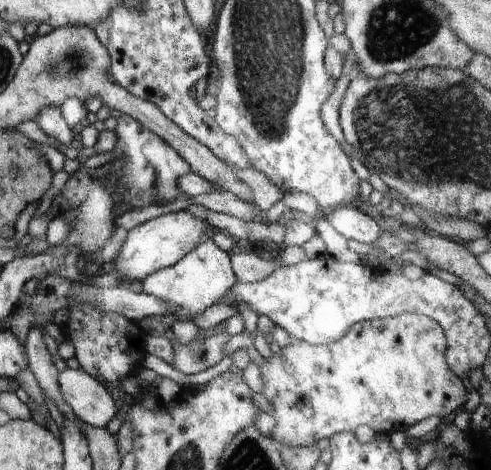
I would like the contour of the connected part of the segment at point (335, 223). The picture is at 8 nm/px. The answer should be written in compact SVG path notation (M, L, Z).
M342 204L324 215L328 215L327 221L338 231L338 234L342 234L352 242L355 240L373 245L382 233L373 218L354 206Z

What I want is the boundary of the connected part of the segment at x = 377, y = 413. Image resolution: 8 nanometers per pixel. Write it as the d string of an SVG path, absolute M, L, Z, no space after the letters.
M403 313L396 317L385 317L382 319L375 319L372 321L361 321L354 324L348 330L348 332L338 340L338 342L331 342L325 345L313 345L308 344L306 340L298 340L298 338L290 337L290 343L287 346L282 347L282 353L280 355L274 353L273 356L264 360L261 366L259 366L260 374L262 376L262 382L264 386L263 394L272 405L272 416L276 420L274 429L270 436L276 442L285 446L294 446L300 448L306 446L316 445L320 440L324 438L332 438L334 434L340 433L354 433L360 426L368 426L372 428L375 434L382 434L390 436L397 431L406 431L411 426L424 420L425 418L438 417L441 420L446 418L452 412L459 412L465 407L467 402L467 392L463 386L463 383L457 375L451 372L448 364L445 360L445 353L448 343L446 341L443 329L438 322L432 320L425 315L417 313Z

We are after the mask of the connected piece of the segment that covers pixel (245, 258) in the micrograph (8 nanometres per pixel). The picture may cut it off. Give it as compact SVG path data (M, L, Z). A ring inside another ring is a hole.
M258 251L250 254L231 254L231 265L238 283L254 283L268 278L278 266L282 266L280 257L276 260L258 258Z

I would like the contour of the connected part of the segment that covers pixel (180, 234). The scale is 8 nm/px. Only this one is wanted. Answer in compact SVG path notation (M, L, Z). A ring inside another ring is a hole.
M177 211L157 216L146 223L128 231L128 236L118 252L115 267L122 278L126 280L138 280L142 282L146 276L150 276L156 270L162 270L182 260L186 254L190 254L198 244L206 238L205 220L194 216L189 211Z

